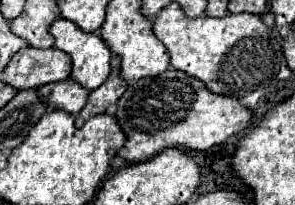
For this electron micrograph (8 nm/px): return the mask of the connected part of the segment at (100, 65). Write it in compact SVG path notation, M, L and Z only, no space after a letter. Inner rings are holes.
M56 19L50 27L50 35L54 37L54 47L64 51L72 61L72 73L70 73L72 81L80 83L80 87L84 87L88 91L94 91L96 87L100 87L104 83L104 79L108 79L108 75L110 75L110 49L100 39L100 35L84 33L84 31L80 31L80 27L76 27L72 21L66 21L66 19Z

